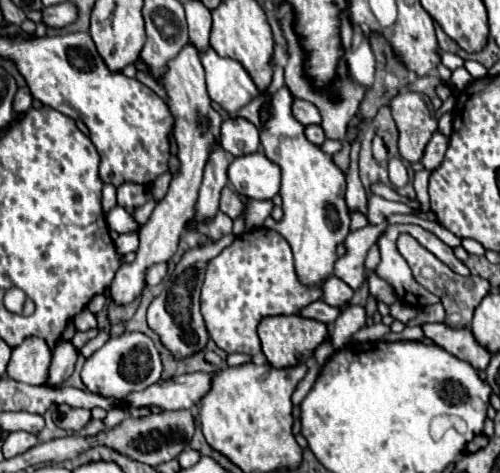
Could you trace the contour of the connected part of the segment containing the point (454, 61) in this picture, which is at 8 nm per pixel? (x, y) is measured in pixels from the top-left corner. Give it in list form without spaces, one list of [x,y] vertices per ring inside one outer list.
[[[438,49],[438,53],[440,54],[441,62],[451,71],[455,70],[458,67],[464,66],[464,60],[456,54],[452,54],[449,52],[444,52],[441,49]]]

